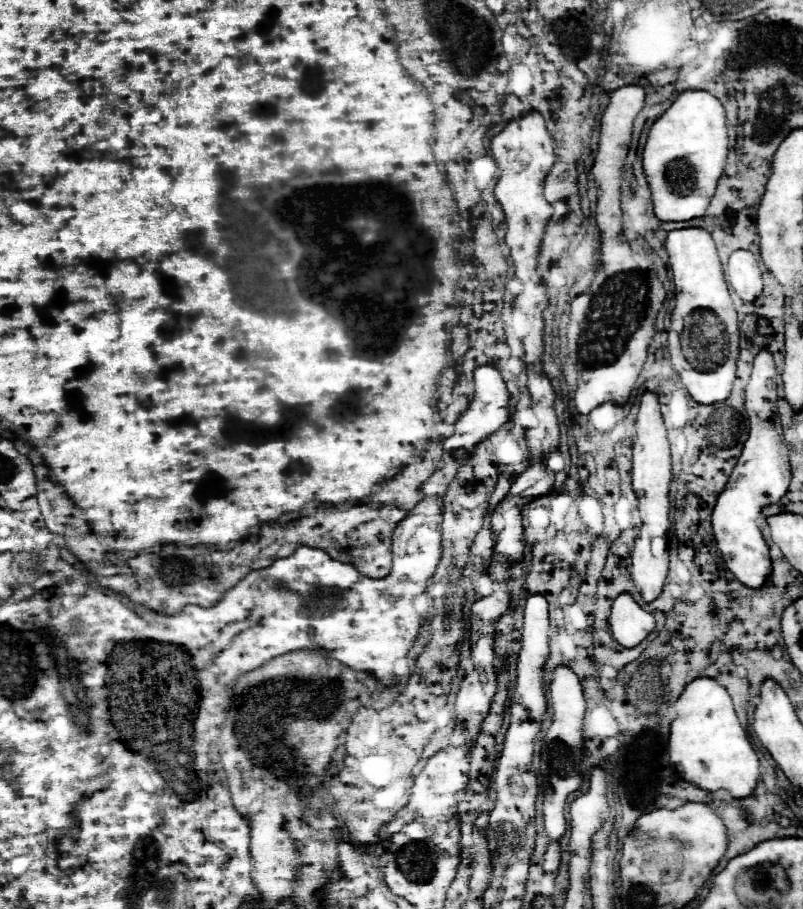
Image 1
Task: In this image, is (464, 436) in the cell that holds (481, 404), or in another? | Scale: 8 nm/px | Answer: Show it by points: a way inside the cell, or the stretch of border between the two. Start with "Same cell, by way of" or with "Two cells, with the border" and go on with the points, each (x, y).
Same cell, by way of (470, 437)

